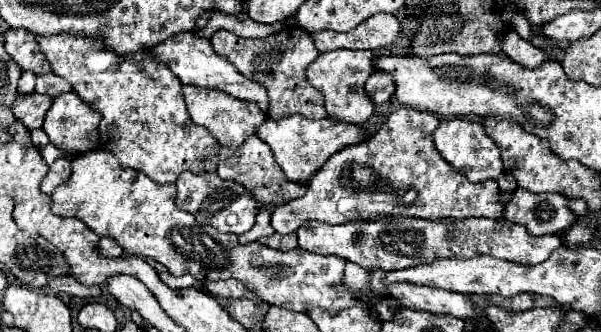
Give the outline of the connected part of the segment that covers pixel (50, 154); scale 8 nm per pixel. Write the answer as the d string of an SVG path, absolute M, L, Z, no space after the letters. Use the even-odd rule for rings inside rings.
M51 143L47 144L40 151L41 157L45 159L45 163L47 163L47 165L53 165L53 163L55 163L59 157L65 157L65 159L69 159L69 161L73 159L73 157L67 157L67 153L59 153L59 149L55 149Z

